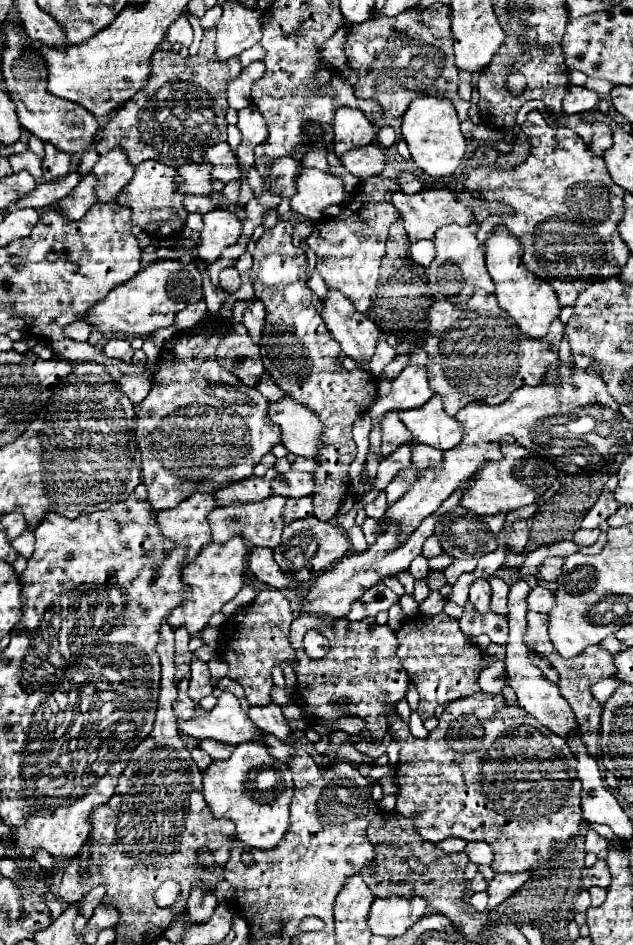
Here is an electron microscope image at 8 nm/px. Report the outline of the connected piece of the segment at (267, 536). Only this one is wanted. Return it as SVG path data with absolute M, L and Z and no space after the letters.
M269 496L263 502L251 502L251 504L233 504L225 508L217 508L209 512L209 524L213 530L213 542L221 544L227 542L229 538L241 536L245 538L251 546L265 546L265 548L277 548L281 542L281 532L283 532L283 518L281 510L285 506L287 498L281 496Z

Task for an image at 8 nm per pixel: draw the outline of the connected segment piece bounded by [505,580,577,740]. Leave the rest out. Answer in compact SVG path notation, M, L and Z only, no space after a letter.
M519 580L511 586L509 592L509 644L507 644L507 658L505 658L505 666L509 670L507 682L509 686L515 690L519 706L523 710L527 710L531 716L535 716L543 726L551 728L555 734L559 734L561 738L569 738L569 730L573 730L577 726L575 714L569 708L567 700L559 694L559 688L553 686L549 680L543 678L541 670L537 670L529 658L527 658L527 646L523 644L523 636L525 636L525 614L527 614L527 606L525 606L525 598L529 592L529 584Z

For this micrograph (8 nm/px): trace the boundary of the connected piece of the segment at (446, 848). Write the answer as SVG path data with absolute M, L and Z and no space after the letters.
M447 838L437 844L437 848L441 848L443 852L461 852L465 846L467 846L467 842L461 838Z

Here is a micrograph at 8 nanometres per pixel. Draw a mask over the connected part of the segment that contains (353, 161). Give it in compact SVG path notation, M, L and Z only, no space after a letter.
M369 144L369 146L361 146L357 150L349 150L339 160L349 174L353 174L361 180L375 176L385 168L385 152L377 144Z

